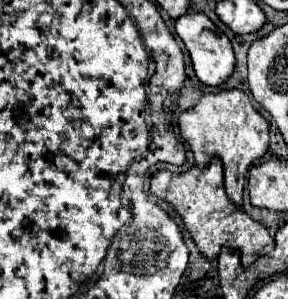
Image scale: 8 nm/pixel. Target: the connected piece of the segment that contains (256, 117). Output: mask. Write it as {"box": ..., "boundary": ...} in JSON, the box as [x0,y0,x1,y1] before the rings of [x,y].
{"box":[178,90,270,206],"boundary":[[[220,90],[204,94],[198,104],[178,116],[180,134],[192,146],[198,166],[206,166],[212,156],[218,156],[224,166],[224,186],[226,194],[238,206],[242,204],[242,190],[246,172],[252,162],[266,154],[270,130],[264,116],[252,106],[250,96],[244,90]]]}

